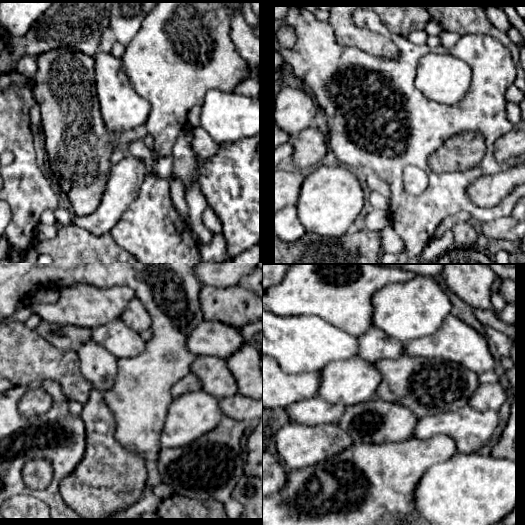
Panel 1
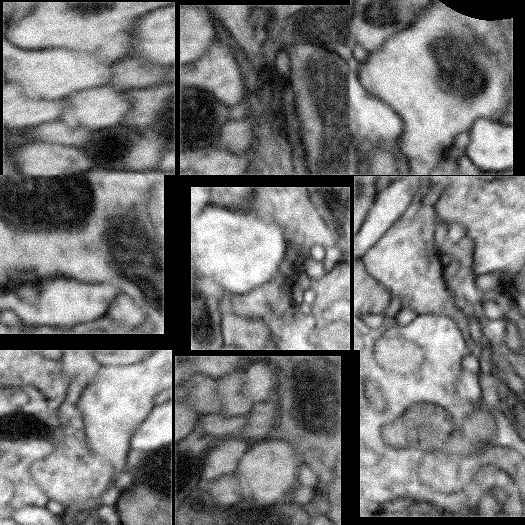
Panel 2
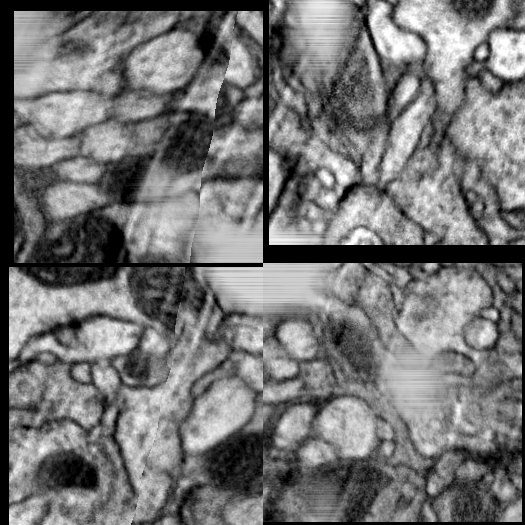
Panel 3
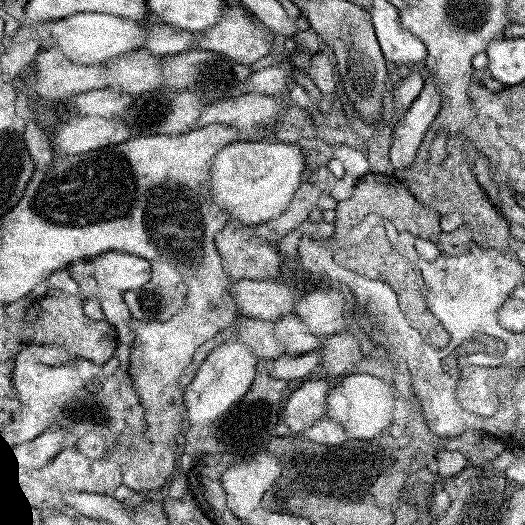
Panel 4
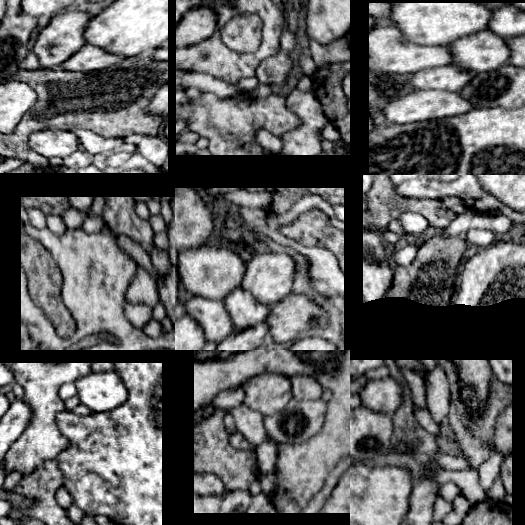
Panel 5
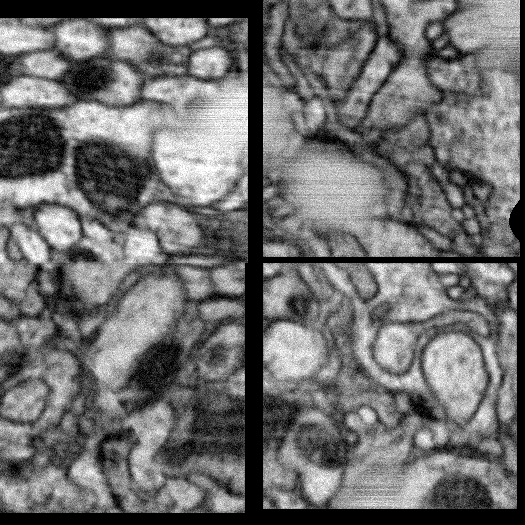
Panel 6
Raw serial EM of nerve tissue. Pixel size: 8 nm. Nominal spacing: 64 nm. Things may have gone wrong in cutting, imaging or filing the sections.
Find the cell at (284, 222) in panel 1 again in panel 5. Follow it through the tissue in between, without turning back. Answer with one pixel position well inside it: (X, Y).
(90, 60)

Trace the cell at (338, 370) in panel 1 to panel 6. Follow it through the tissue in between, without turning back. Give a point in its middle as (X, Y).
(82, 39)

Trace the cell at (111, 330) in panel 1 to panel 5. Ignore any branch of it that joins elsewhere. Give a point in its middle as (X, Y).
(294, 422)

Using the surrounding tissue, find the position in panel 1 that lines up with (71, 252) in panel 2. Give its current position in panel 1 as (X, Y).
(94, 264)

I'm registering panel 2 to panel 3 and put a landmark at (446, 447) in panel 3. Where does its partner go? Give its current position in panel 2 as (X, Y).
(404, 497)

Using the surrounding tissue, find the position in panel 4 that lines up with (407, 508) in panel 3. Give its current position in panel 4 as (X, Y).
(414, 489)

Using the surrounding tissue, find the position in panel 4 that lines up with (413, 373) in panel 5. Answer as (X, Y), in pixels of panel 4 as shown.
(302, 56)

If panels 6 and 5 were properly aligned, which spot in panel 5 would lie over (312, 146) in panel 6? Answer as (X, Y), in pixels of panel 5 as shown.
(481, 512)

